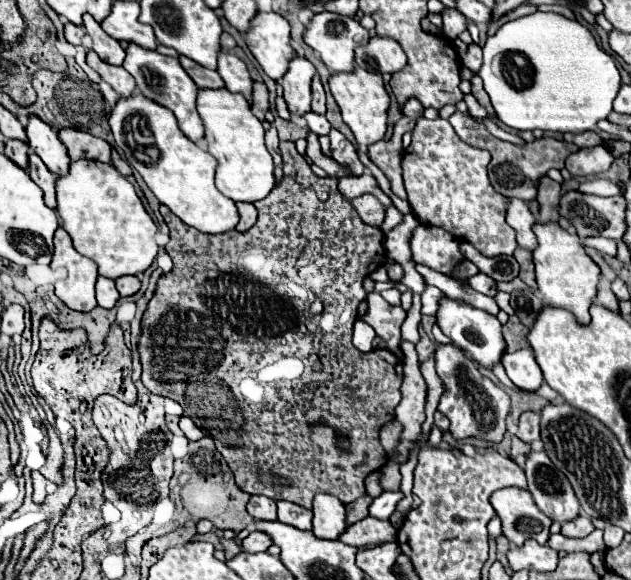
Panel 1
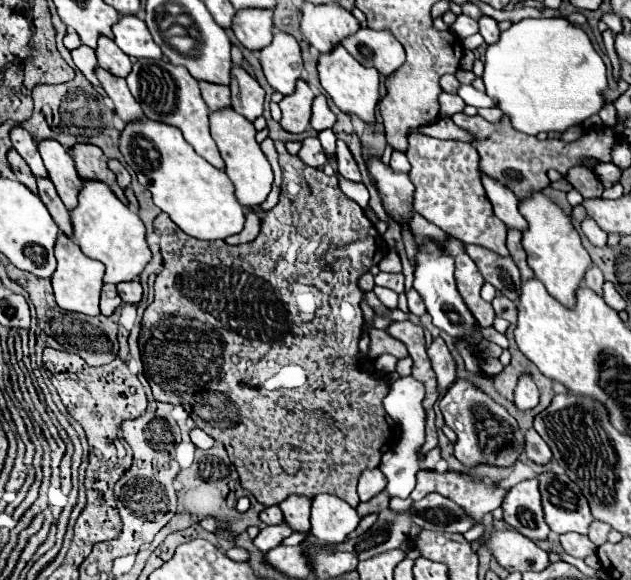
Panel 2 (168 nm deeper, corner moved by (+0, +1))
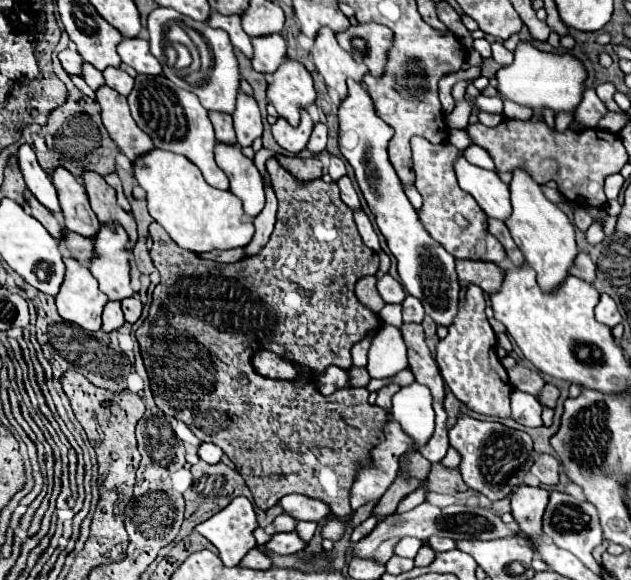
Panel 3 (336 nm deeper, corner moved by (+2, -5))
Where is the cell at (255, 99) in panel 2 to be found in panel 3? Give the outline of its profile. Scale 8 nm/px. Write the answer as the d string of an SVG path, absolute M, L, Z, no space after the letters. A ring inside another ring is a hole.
M244 91L238 93L236 109L232 117L234 117L234 129L240 147L252 145L252 141L262 135L262 115L252 95L246 95Z

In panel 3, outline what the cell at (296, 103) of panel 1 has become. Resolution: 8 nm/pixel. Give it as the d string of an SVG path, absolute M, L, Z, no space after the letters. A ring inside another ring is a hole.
M302 109L300 111L300 123L296 127L292 127L286 119L278 117L278 121L272 125L272 135L276 139L276 143L280 147L284 147L288 153L298 153L306 147L308 143L308 137L312 133L312 127L314 127L314 121L310 119L310 115Z

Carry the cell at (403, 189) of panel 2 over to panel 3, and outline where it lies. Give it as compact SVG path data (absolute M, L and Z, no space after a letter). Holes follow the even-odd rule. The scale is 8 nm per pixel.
M350 83L348 99L342 101L338 109L340 119L340 151L352 165L358 185L366 197L370 211L376 217L376 225L380 233L386 237L392 255L398 259L400 281L406 291L418 297L426 309L426 315L434 319L436 325L450 327L454 315L458 313L458 275L454 269L454 257L430 235L424 231L416 209L404 193L402 181L398 179L390 159L388 159L388 141L392 137L392 129L376 115L370 95L358 83Z

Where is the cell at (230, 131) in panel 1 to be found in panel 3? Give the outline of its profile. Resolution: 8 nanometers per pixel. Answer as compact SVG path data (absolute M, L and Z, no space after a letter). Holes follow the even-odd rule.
M216 143L214 155L218 167L230 179L230 191L242 201L246 215L256 217L264 209L264 183L254 161L236 143Z

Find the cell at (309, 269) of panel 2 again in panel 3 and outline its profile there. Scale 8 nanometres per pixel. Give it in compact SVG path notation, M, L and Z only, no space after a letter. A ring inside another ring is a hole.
M268 159L266 161L266 169L270 173L270 179L272 179L272 187L274 187L274 193L278 197L278 221L276 221L276 227L274 227L274 233L270 237L270 241L262 247L262 251L258 255L250 255L250 257L244 257L236 263L220 263L220 261L210 261L210 259L202 259L198 253L194 251L186 251L182 247L178 247L170 235L158 225L158 223L152 223L150 225L150 237L154 241L152 249L150 249L150 255L152 255L152 261L156 265L156 269L160 271L160 283L156 285L154 289L154 301L152 301L152 307L150 307L150 313L148 317L144 319L144 323L140 325L140 329L136 329L136 339L140 343L140 351L142 351L142 359L144 359L144 365L146 365L146 371L148 371L148 377L150 377L150 387L152 387L152 393L154 393L154 401L156 405L166 413L166 415L172 415L180 421L184 421L192 433L200 439L200 441L208 441L208 443L214 443L218 445L230 459L232 463L236 465L236 471L244 477L246 485L250 487L252 491L252 497L254 497L254 503L260 507L260 509L270 509L274 507L284 495L290 495L290 493L302 493L302 495L308 495L308 497L314 497L314 499L320 499L324 501L326 505L332 507L332 513L338 515L338 517L348 517L354 509L350 507L350 489L352 489L352 483L356 479L356 473L360 467L366 467L372 463L372 455L370 451L384 439L384 427L386 427L386 419L388 419L388 413L382 411L382 407L378 405L370 405L368 403L368 389L354 389L354 387L346 387L346 389L338 389L334 391L332 395L324 397L318 387L314 383L308 383L308 373L324 373L328 369L328 365L336 363L350 363L350 349L352 345L362 339L370 329L376 329L378 327L378 317L376 313L372 313L370 309L366 309L354 295L354 283L358 281L358 277L362 275L374 275L378 271L378 253L372 251L370 247L364 245L358 229L356 229L356 223L352 219L352 209L346 207L346 203L340 199L340 189L336 183L324 183L322 179L312 179L312 181L300 181L296 179L290 171L286 171L284 167L280 167L278 159ZM246 349L250 353L256 353L256 351L262 351L262 349L268 349L268 351L274 351L278 355L282 355L282 359L290 359L292 363L298 363L304 373L294 379L294 381L280 381L280 379L268 379L268 377L262 377L260 373L256 373L256 369L252 367L252 357L246 357Z

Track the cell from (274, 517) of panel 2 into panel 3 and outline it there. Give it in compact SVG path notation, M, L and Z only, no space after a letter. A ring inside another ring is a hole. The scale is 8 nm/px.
M282 513L282 515L278 515L276 519L274 519L274 529L276 531L294 531L294 527L296 527L296 521L294 519L290 519L290 515L286 515L286 513Z

